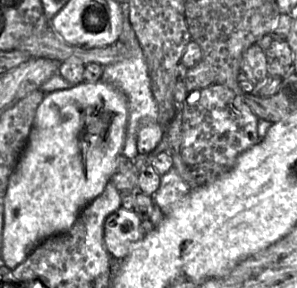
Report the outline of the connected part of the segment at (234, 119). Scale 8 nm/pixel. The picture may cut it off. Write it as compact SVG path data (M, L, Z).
M213 83L189 92L181 105L182 143L180 154L198 183L209 183L224 175L240 154L257 144L258 120L250 107L228 87Z

